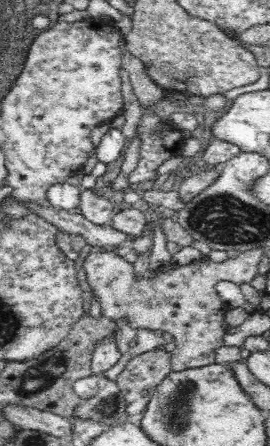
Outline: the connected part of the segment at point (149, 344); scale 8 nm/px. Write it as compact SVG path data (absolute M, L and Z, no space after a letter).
M138 328L138 330L136 330L136 334L136 345L129 347L129 349L121 355L120 360L112 368L100 376L116 381L117 376L122 372L122 370L124 370L124 368L126 368L128 362L130 362L132 358L135 358L134 356L144 354L144 352L148 352L150 350L158 349L159 346L165 345L169 343L170 340L173 340L172 337L168 337L166 335L159 337L153 330L146 330L145 328Z

